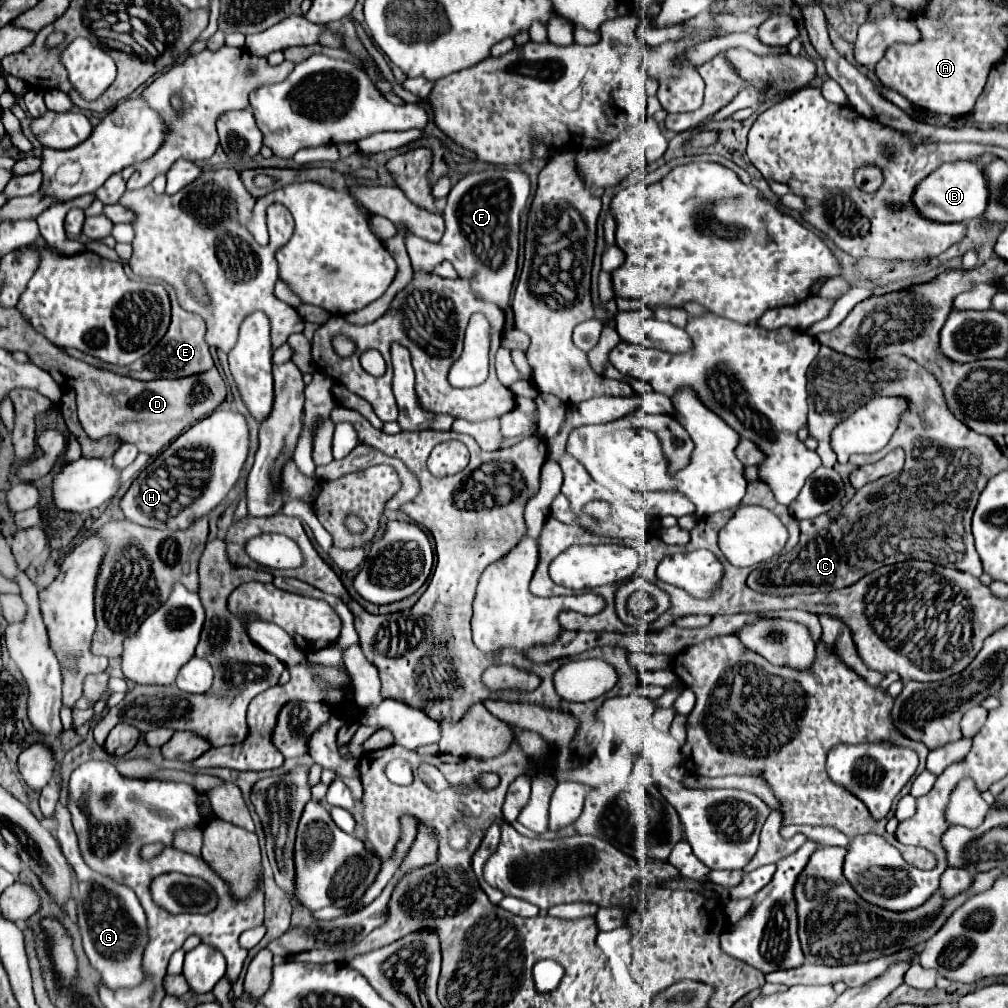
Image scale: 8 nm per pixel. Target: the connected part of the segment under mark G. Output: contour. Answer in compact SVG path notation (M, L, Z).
M60 803L56 805L54 817L58 819L56 839L78 879L76 909L78 909L78 927L80 927L86 957L90 959L90 965L100 973L102 983L108 989L138 987L148 977L142 967L144 949L148 945L148 925L146 925L144 909L142 909L138 897L130 891L130 887L90 869L84 863L76 833L70 823L70 813L64 805L60 805Z

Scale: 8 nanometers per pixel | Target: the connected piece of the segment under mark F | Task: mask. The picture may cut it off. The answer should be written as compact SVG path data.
M486 169L468 173L448 193L444 209L446 233L442 241L428 243L416 235L408 235L406 249L414 271L432 273L438 263L450 261L458 275L472 279L472 289L480 299L506 309L516 277L518 223L528 197L530 177L520 169Z

